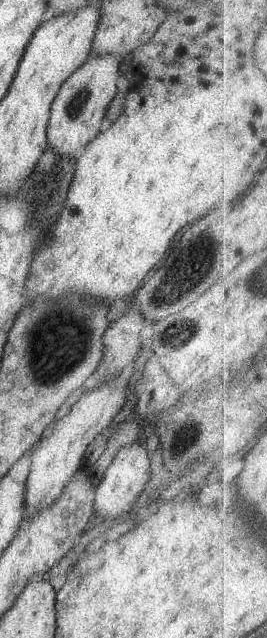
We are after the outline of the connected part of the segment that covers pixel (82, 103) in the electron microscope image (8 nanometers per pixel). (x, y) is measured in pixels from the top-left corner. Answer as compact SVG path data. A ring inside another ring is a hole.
M90 55L58 89L50 107L47 122L47 147L62 157L75 157L94 137L98 137L110 102L116 97L117 78L121 75L120 61L112 55Z

